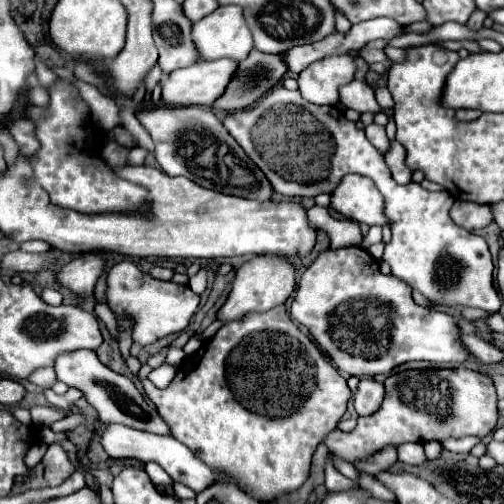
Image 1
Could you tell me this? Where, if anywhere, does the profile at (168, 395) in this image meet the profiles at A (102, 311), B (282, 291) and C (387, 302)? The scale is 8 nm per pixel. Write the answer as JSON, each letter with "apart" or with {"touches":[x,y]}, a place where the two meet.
{"A":"apart","B":{"touches":[255,312]},"C":{"touches":[326,357]}}

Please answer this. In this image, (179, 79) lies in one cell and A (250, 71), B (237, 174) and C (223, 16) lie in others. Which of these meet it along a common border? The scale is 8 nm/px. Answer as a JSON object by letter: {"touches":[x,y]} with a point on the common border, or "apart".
{"A":{"touches":[226,86]},"B":{"touches":[185,106]},"C":{"touches":[218,59]}}

